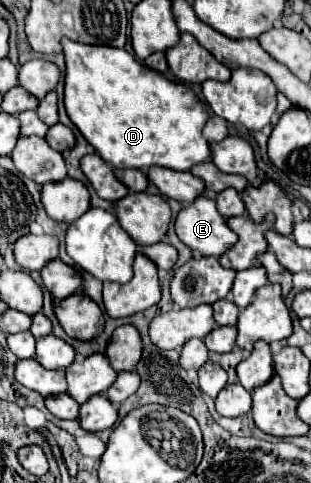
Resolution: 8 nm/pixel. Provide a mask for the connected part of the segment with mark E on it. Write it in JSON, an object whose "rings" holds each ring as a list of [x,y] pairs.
{"rings":[[[206,194],[178,212],[174,230],[190,250],[198,250],[202,256],[222,256],[238,240]]]}

